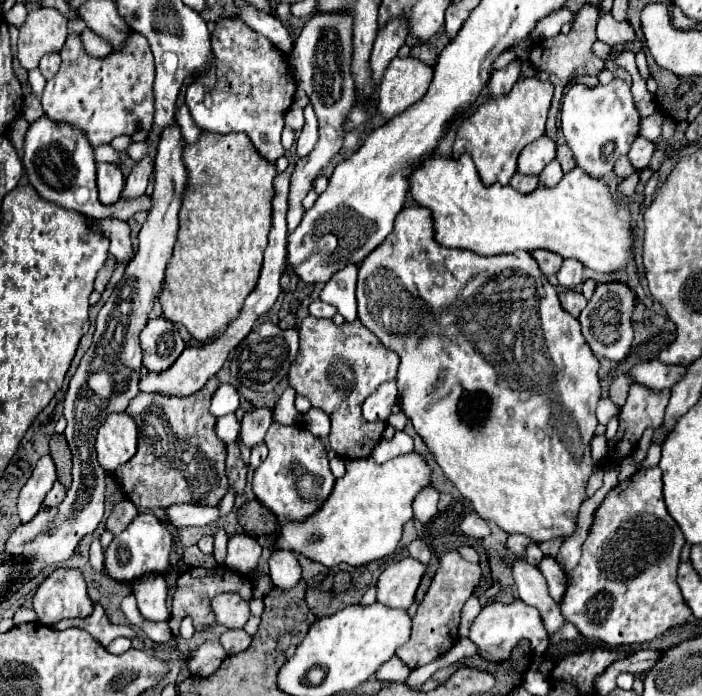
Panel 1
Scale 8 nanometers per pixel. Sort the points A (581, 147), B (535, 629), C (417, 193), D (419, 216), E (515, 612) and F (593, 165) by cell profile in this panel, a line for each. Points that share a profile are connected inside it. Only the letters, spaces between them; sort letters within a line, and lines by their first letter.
A F
B E
C
D

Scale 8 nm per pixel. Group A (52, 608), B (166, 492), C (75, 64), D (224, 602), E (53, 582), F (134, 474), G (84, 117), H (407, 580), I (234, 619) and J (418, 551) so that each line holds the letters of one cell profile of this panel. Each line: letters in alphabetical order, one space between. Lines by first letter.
A E
B F
C G
D I
H
J

